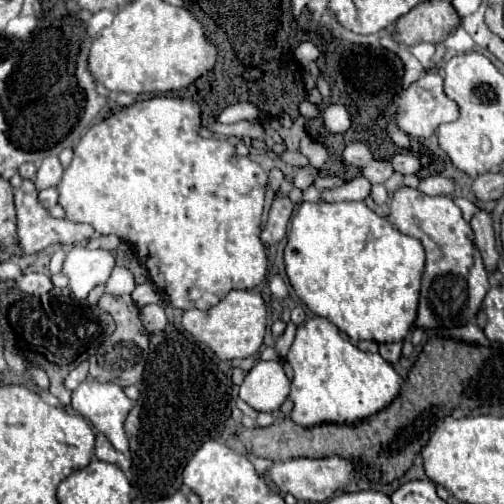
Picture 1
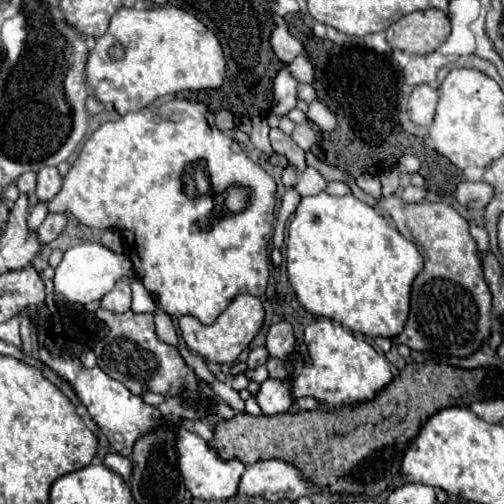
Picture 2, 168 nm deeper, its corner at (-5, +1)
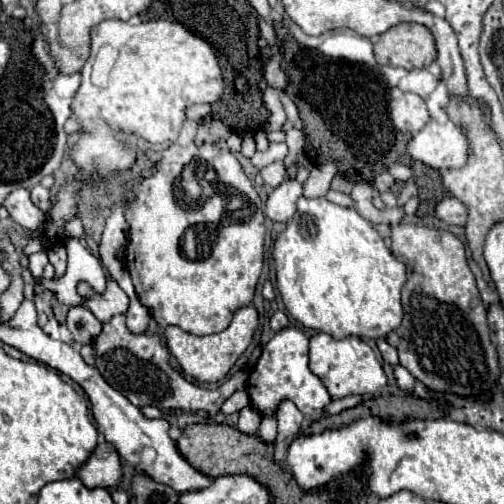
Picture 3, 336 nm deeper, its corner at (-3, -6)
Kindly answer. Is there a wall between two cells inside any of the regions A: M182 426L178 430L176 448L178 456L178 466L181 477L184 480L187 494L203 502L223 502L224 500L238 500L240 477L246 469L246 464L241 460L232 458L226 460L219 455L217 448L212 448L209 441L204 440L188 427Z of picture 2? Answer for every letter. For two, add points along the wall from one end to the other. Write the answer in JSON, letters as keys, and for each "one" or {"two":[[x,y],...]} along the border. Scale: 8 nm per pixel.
{"A":"one"}

